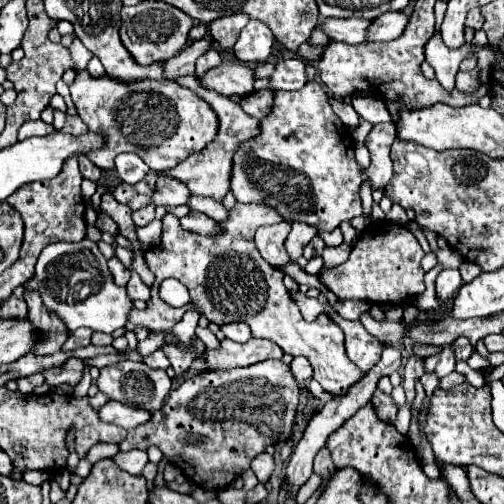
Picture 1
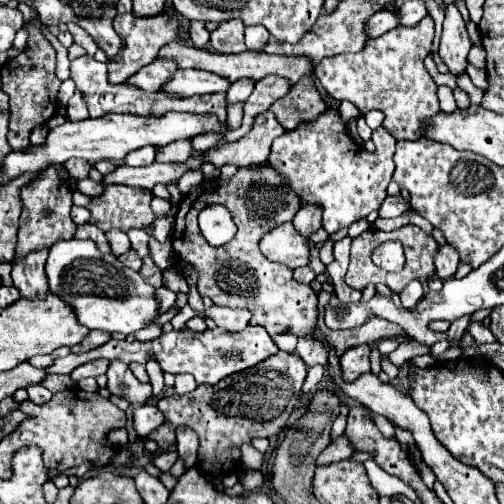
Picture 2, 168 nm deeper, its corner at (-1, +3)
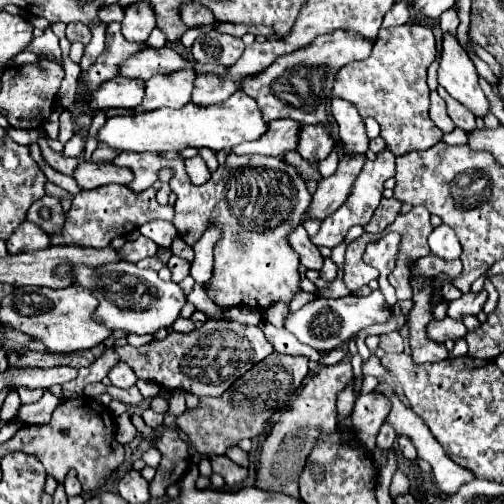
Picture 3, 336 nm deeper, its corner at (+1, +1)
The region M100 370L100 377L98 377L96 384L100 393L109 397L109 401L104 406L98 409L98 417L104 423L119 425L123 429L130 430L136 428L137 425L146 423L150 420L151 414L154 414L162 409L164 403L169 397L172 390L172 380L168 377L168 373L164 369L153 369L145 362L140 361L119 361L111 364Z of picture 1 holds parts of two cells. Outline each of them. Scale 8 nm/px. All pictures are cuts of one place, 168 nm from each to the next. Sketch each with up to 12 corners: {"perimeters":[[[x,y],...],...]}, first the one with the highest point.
{"perimeters":[[[119,361],[96,384],[111,401],[154,414],[172,390],[164,369]],[[109,400],[98,409],[104,423],[130,430],[151,413]]]}

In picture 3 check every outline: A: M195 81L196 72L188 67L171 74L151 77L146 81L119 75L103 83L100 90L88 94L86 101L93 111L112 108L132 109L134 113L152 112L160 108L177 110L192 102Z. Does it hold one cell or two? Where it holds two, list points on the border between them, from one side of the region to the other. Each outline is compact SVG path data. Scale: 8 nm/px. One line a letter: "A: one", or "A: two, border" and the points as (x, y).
A: two, border (145, 81), (141, 100), (132, 109)

